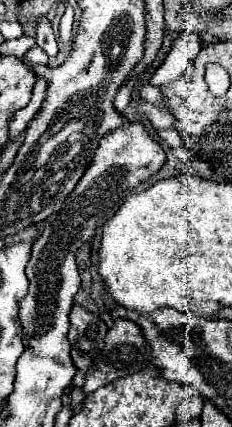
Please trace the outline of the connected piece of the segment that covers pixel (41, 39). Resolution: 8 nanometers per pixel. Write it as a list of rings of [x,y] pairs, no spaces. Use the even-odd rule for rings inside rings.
[[[41,16],[37,18],[37,28],[35,28],[37,36],[37,44],[47,52],[47,56],[55,56],[57,54],[57,40],[55,40],[55,34],[53,34],[53,28],[51,28],[51,22]]]

